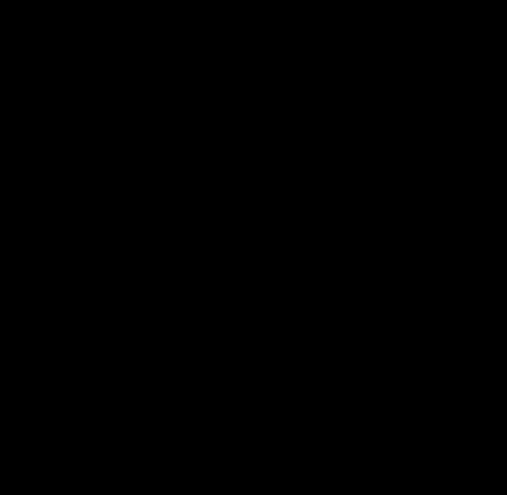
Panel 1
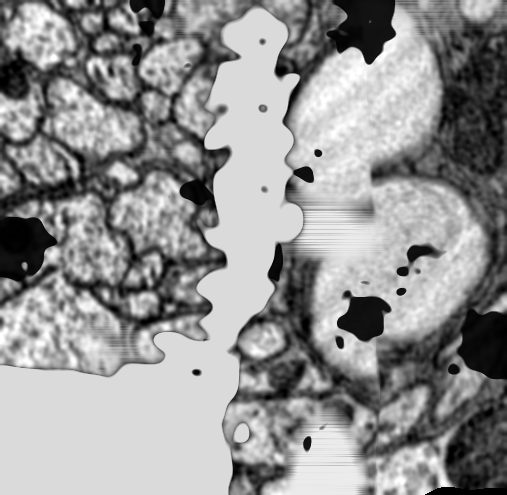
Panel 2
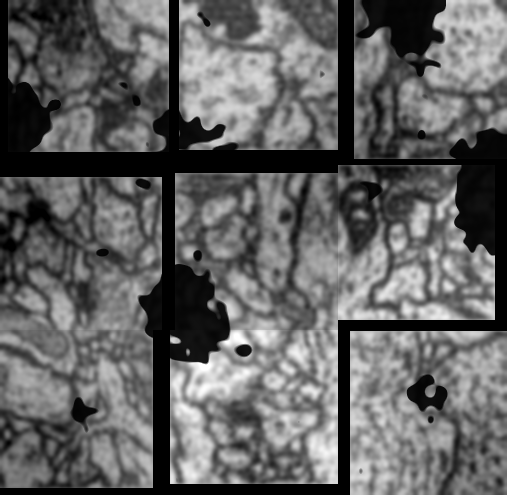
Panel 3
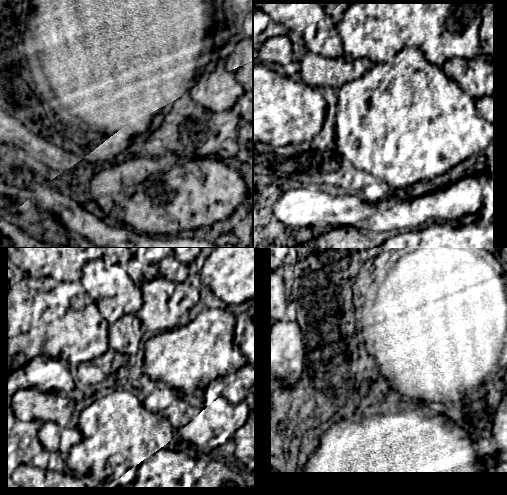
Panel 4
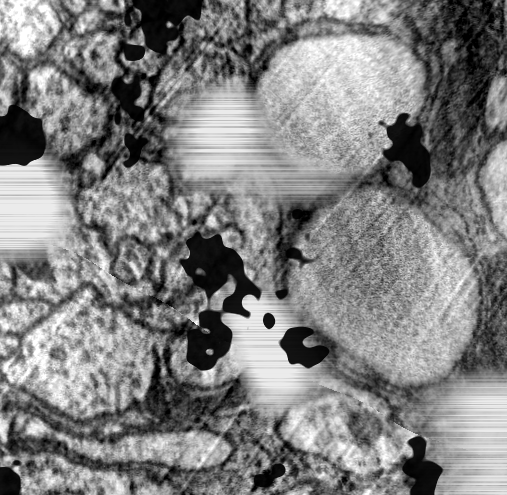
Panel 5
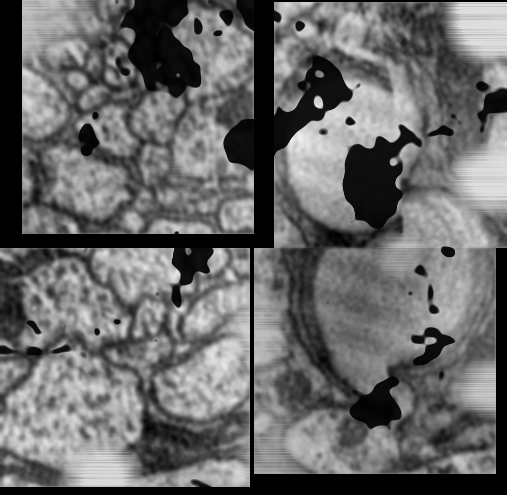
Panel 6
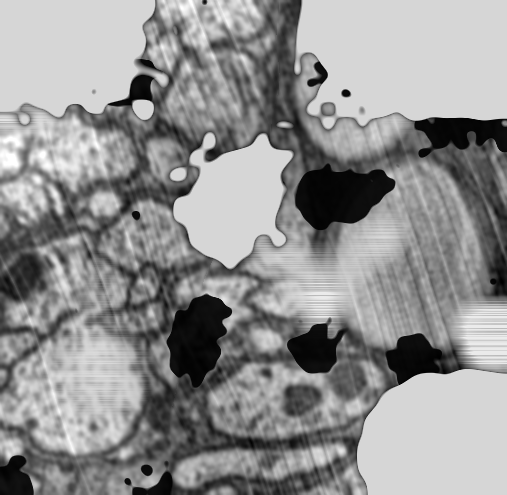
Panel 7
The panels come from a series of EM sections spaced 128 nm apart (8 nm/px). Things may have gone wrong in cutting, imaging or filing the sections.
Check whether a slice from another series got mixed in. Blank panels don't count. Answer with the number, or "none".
3

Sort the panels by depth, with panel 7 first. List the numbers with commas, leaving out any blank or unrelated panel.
7, 2, 4, 5, 6

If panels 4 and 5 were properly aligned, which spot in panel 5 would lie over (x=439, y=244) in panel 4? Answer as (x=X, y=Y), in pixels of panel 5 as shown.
(x=53, y=479)

